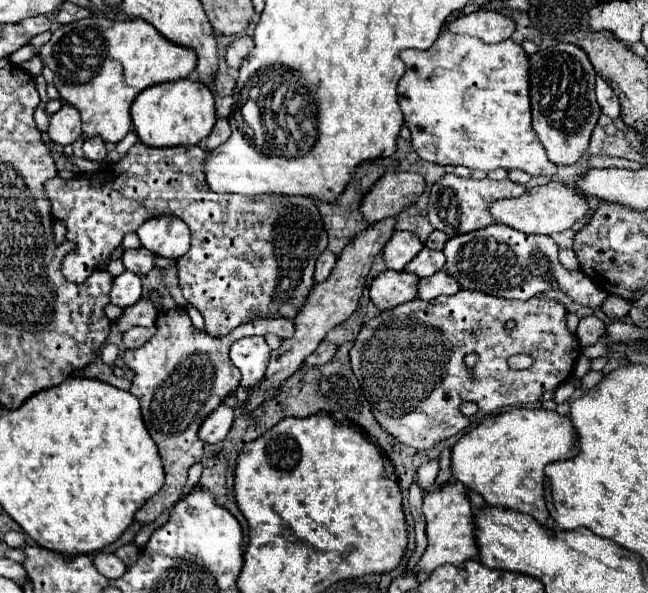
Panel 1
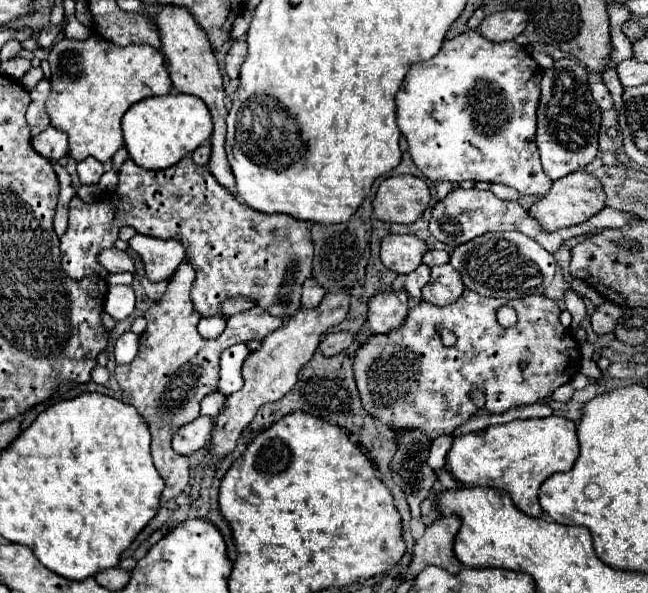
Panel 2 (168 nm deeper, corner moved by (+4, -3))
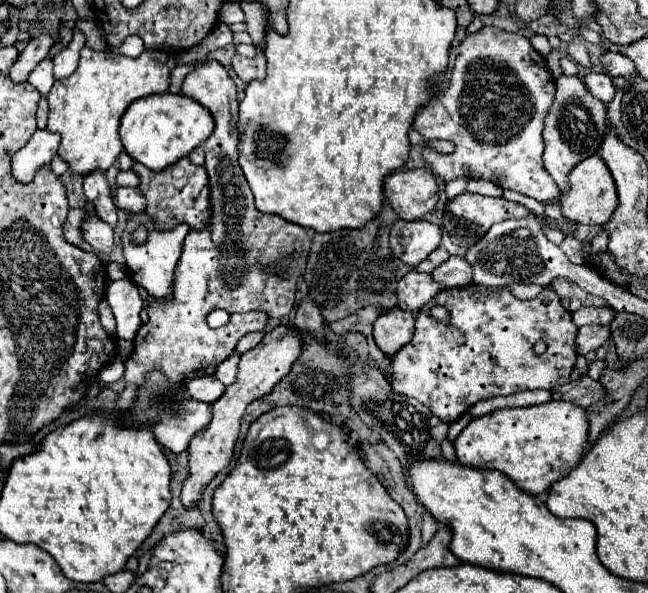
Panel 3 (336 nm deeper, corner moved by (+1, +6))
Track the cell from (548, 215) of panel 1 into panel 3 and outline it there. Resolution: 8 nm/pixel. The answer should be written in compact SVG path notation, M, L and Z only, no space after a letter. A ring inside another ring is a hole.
M595 154L595 156L581 160L571 170L569 182L571 182L571 190L567 194L563 194L563 198L559 202L563 216L577 224L591 224L591 226L607 224L611 220L611 214L615 212L615 208L619 206L619 198L617 198L617 188L615 188L613 176L611 176L607 164L601 160L601 156Z

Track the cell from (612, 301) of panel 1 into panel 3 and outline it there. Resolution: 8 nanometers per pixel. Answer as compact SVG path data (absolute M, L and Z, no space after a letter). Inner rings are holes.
M581 326L575 338L575 350L585 356L587 352L603 346L609 340L609 336L609 326Z

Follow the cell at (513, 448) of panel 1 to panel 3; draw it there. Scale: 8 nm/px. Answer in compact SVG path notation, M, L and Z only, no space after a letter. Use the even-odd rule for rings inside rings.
M545 402L525 408L503 408L473 418L455 440L461 464L507 474L523 492L541 494L567 476L583 458L589 422L585 410L571 402Z

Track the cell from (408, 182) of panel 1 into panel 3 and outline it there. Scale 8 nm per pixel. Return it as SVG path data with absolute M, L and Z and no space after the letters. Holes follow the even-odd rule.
M429 168L397 170L385 178L383 192L391 208L403 220L419 220L439 200L437 178Z

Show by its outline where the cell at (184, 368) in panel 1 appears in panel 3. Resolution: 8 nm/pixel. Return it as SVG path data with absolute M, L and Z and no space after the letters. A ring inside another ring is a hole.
M217 62L199 64L185 78L181 92L205 106L215 120L215 130L203 144L205 170L211 188L211 220L209 226L191 230L185 236L183 254L175 270L171 306L165 306L165 300L155 300L147 306L149 322L139 328L133 340L133 356L125 364L127 386L117 398L117 410L129 408L135 402L135 390L151 368L163 370L173 382L185 382L195 376L213 376L217 366L235 352L241 336L263 330L269 318L287 316L293 308L297 280L303 274L303 264L307 262L311 246L305 228L285 222L279 216L261 214L253 204L251 188L247 188L247 180L237 162L239 133L233 133L233 130L239 101L236 86L227 70ZM283 258L287 260L283 274L265 270L277 266L275 262L281 262ZM211 302L215 308L223 308L231 314L231 320L217 330L209 328L205 320L213 310Z

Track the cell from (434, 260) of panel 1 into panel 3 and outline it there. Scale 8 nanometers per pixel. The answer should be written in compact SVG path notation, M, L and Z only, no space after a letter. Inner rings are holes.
M413 270L397 286L399 308L405 308L407 312L419 312L421 306L435 298L441 290L443 288L435 284L431 274L419 274Z

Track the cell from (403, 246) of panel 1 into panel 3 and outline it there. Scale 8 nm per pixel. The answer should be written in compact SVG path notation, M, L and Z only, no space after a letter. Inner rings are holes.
M397 220L391 228L391 250L399 260L417 266L441 242L441 228L427 220Z

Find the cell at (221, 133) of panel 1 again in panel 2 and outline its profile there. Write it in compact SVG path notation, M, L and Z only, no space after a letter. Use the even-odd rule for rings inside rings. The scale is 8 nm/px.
M206 143L206 145L200 145L200 147L192 153L192 159L194 159L194 163L198 163L198 165L208 165L210 153L212 153L212 149L210 149L208 143Z

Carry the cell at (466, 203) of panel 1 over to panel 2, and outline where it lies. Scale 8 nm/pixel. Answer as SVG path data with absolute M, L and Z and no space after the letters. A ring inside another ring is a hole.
M456 187L444 199L440 199L434 205L432 219L430 219L430 233L438 241L442 241L442 243L446 243L448 247L454 249L454 247L458 247L458 245L462 245L462 243L466 243L466 241L470 241L470 239L474 239L478 235L484 235L488 231L520 231L520 233L532 237L534 241L538 241L546 251L554 253L570 237L576 237L576 235L582 235L582 233L590 233L590 231L600 231L600 229L618 229L618 227L626 225L630 215L632 213L604 207L600 213L596 213L592 219L588 219L588 221L584 221L580 225L574 225L574 227L568 227L568 229L562 229L562 231L556 231L556 233L546 233L546 231L540 229L540 225L536 221L532 221L528 217L526 209L520 203L498 199L492 191Z

